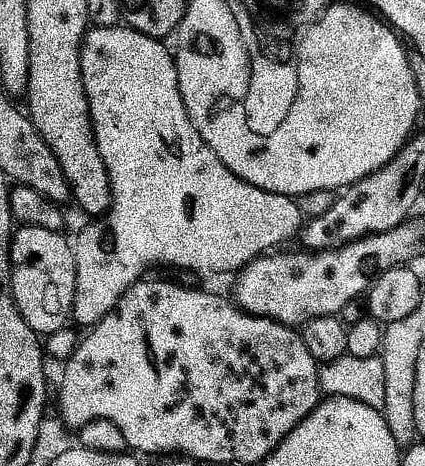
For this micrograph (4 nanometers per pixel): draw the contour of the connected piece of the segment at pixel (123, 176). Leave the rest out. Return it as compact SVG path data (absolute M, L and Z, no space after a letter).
M92 27L87 30L86 36L82 41L82 48L80 50L80 74L84 80L84 93L88 96L88 111L92 119L92 131L96 135L96 146L100 152L100 158L104 161L104 166L108 169L108 175L110 178L110 184L112 186L112 206L116 209L116 233L120 233L121 239L134 239L135 243L138 245L154 245L158 247L158 252L160 252L160 257L163 258L162 266L170 267L173 265L176 269L188 269L189 274L196 275L199 269L224 269L228 275L235 274L244 268L245 265L250 264L253 260L258 257L262 257L269 251L279 250L281 247L279 245L284 245L288 240L295 238L299 234L302 228L302 220L300 221L300 209L295 200L290 197L284 197L282 194L270 194L264 190L260 190L256 186L252 186L248 182L244 182L238 177L231 173L226 166L222 163L222 159L218 159L218 155L206 144L202 139L202 135L194 127L192 122L192 115L188 111L188 104L182 99L182 91L178 87L178 71L176 70L176 59L175 56L170 52L168 53L167 44L161 43L155 37L147 37L142 35L137 29L131 27L115 27L115 28L97 28Z

